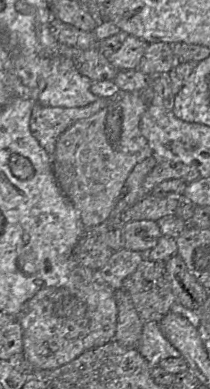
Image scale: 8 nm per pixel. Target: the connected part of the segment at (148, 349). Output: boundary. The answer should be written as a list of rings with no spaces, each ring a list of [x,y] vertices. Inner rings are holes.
[[[146,322],[143,325],[137,349],[152,369],[167,358],[181,357],[180,352],[162,333],[158,322]]]

